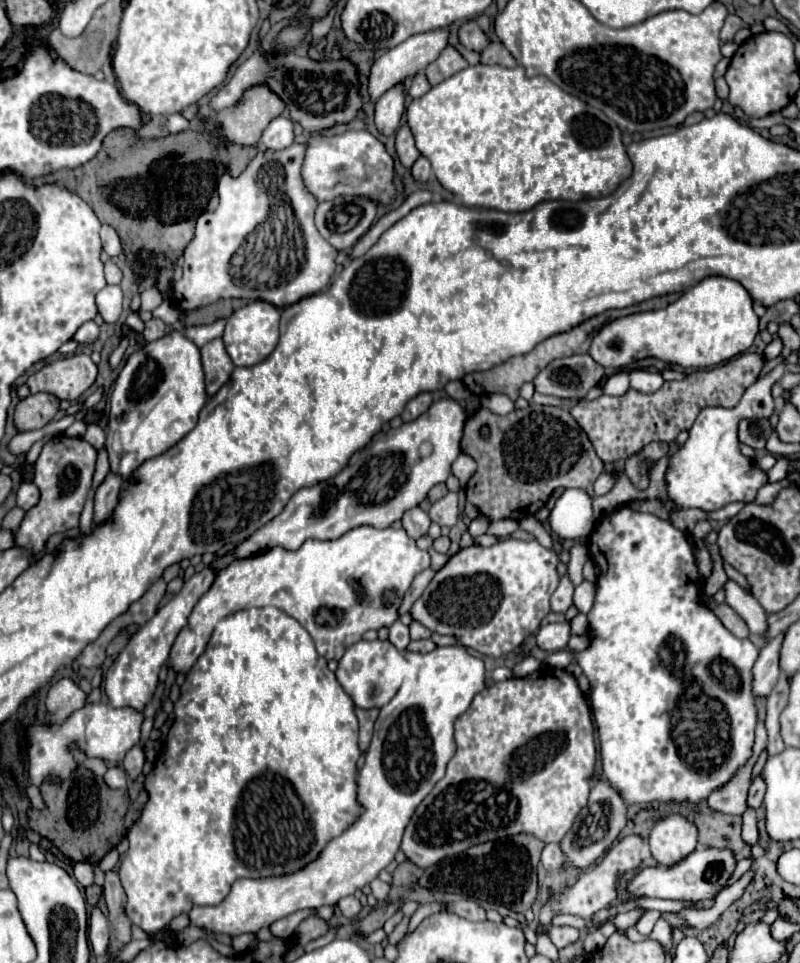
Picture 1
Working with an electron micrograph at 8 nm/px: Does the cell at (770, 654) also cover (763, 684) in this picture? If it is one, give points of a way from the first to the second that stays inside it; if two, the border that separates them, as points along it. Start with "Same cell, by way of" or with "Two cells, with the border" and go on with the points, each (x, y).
Same cell, by way of (761, 669)

